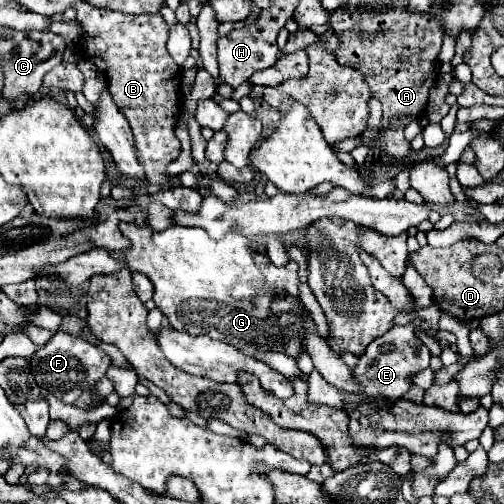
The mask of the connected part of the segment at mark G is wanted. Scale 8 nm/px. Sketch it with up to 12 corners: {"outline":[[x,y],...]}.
{"outline":[[123,223],[177,331],[245,355],[303,353],[299,265],[249,239]]}

